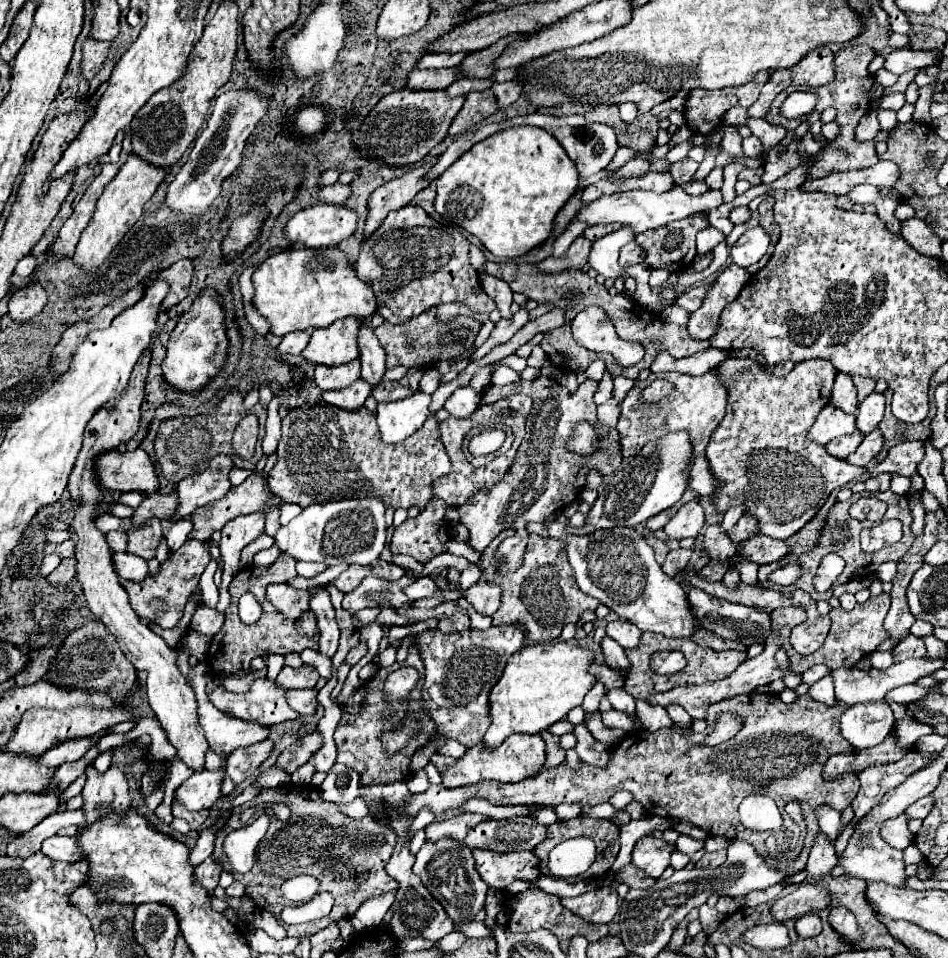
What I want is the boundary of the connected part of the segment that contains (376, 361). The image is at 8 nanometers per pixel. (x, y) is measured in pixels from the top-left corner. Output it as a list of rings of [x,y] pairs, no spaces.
[[[362,320],[362,338],[358,340],[360,340],[360,350],[362,350],[360,354],[362,380],[366,380],[374,388],[382,382],[382,376],[386,372],[386,362],[384,362],[384,350],[366,320]]]

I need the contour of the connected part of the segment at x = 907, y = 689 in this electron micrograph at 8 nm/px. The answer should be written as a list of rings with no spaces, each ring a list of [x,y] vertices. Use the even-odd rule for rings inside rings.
[[[910,684],[910,686],[902,686],[902,688],[898,688],[898,690],[892,690],[892,694],[890,696],[886,696],[884,700],[886,702],[900,702],[900,704],[910,704],[910,702],[916,702],[916,700],[922,700],[922,698],[926,698],[926,694],[928,694],[930,690],[928,688],[922,688],[922,686],[918,686],[918,684]]]

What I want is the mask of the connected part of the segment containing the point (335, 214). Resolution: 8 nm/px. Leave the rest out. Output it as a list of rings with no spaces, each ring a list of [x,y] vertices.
[[[318,202],[300,210],[284,228],[292,246],[322,248],[336,246],[358,228],[358,214],[346,204]]]

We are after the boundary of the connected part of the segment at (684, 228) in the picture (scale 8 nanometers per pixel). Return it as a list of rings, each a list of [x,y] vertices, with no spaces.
[[[706,214],[690,216],[690,218],[684,218],[678,222],[670,222],[670,226],[662,226],[656,230],[646,230],[644,234],[638,234],[636,242],[646,250],[646,264],[650,268],[672,272],[678,266],[678,262],[682,262],[682,260],[684,260],[684,268],[686,268],[686,260],[688,260],[688,266],[692,264],[696,232],[702,228],[708,228],[708,216]]]

